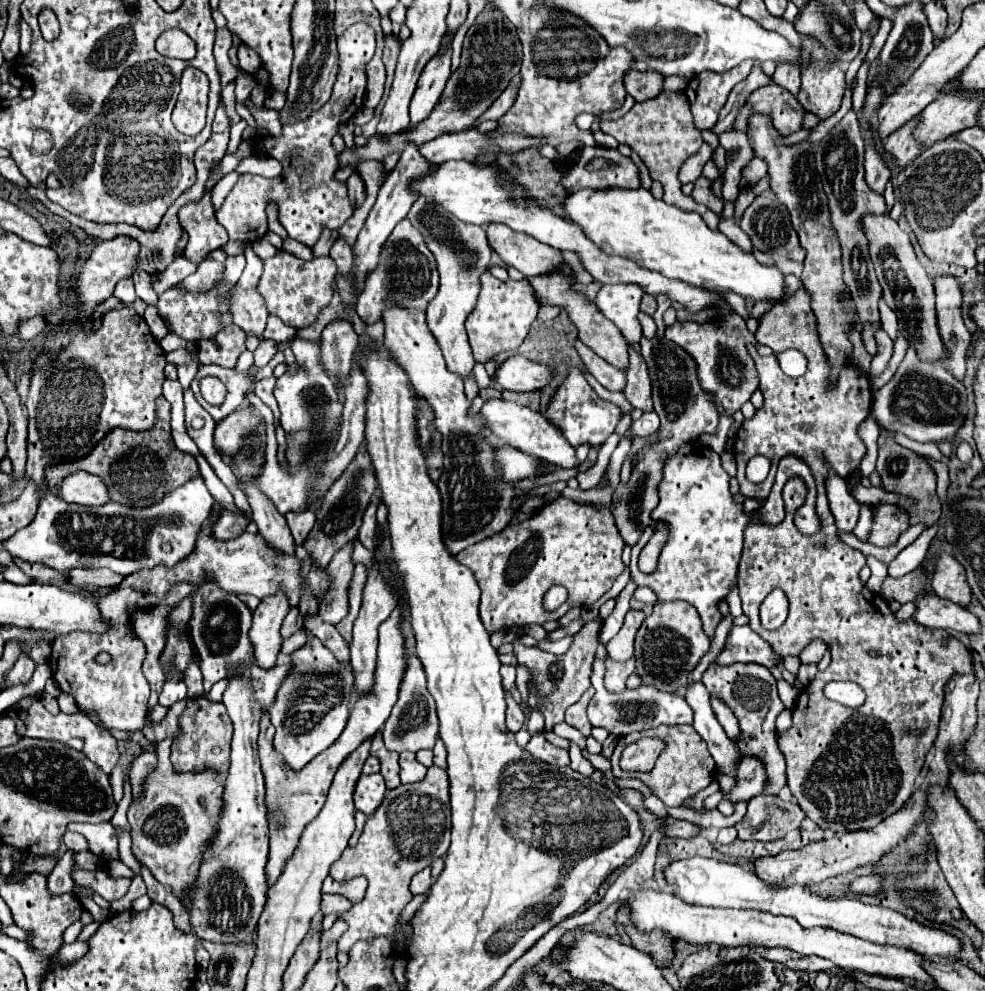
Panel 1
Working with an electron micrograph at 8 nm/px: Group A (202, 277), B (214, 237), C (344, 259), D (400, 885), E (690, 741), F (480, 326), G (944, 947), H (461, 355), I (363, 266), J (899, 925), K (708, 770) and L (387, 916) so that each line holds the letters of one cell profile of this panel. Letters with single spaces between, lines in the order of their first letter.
A
B
C
D L
E K
F
G J
H
I

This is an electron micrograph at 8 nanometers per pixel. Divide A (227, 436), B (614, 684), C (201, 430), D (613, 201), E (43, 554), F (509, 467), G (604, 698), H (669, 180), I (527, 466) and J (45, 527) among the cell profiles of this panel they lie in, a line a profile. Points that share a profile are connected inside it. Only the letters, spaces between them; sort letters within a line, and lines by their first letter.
A
B
C
D
E J
F I
G
H

